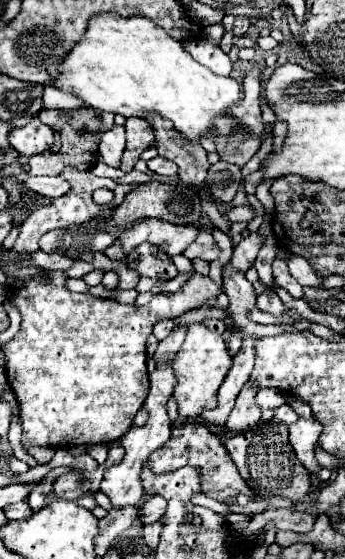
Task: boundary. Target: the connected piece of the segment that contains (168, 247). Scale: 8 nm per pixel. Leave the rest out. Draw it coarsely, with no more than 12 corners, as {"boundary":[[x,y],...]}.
{"boundary":[[141,219],[119,241],[131,253],[151,241],[169,257],[197,237],[195,225]]}

